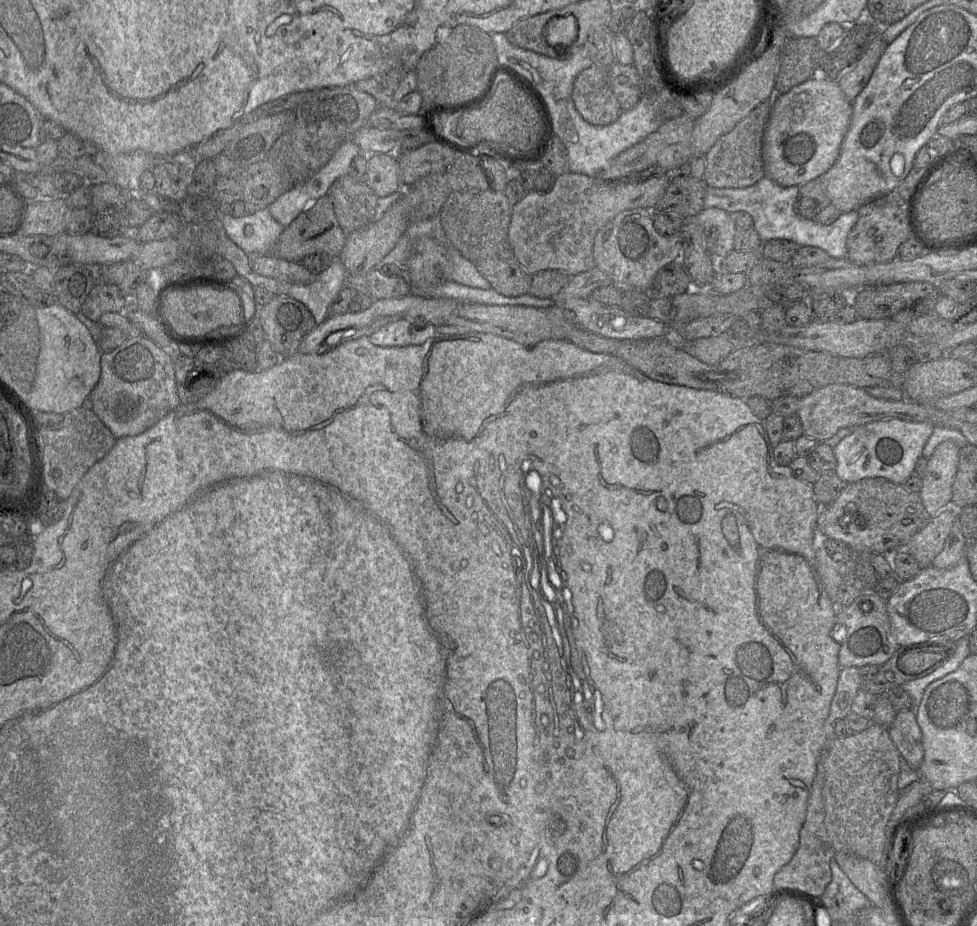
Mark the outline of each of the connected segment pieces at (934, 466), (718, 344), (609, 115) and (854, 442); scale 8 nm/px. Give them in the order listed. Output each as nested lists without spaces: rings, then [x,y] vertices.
[[[947,440],[940,443],[929,458],[920,497],[931,518],[952,505],[952,487],[958,469],[959,453],[960,446]]]
[[[729,332],[717,337],[685,342],[683,350],[704,363],[717,365],[735,348],[736,346]]]
[[[594,63],[578,74],[572,99],[582,118],[595,126],[615,122],[623,112],[608,79],[608,67]]]
[[[882,419],[856,427],[834,448],[837,459],[836,475],[846,483],[864,478],[885,478],[904,484],[915,473],[915,465],[935,428],[930,422],[911,422],[901,419]]]

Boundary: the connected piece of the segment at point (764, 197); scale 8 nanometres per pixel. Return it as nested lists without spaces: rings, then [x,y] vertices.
[[[768,176],[745,188],[713,188],[707,187],[704,198],[704,208],[720,208],[729,213],[747,212],[753,219],[753,227],[763,242],[771,239],[786,239],[793,241],[799,247],[811,246],[823,249],[831,258],[847,257],[847,237],[860,217],[857,210],[842,212],[838,219],[824,225],[817,220],[804,219],[794,210],[799,186],[781,186]]]

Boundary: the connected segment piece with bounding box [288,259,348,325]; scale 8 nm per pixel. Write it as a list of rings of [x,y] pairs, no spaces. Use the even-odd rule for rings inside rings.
[[[334,259],[313,281],[293,284],[288,295],[303,303],[320,325],[329,317],[330,305],[345,286],[347,274],[344,265]]]

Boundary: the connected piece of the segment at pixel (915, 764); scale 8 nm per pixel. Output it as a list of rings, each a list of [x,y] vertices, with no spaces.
[[[902,710],[896,713],[890,725],[889,735],[900,755],[909,766],[918,770],[924,755],[922,732],[912,710]]]

